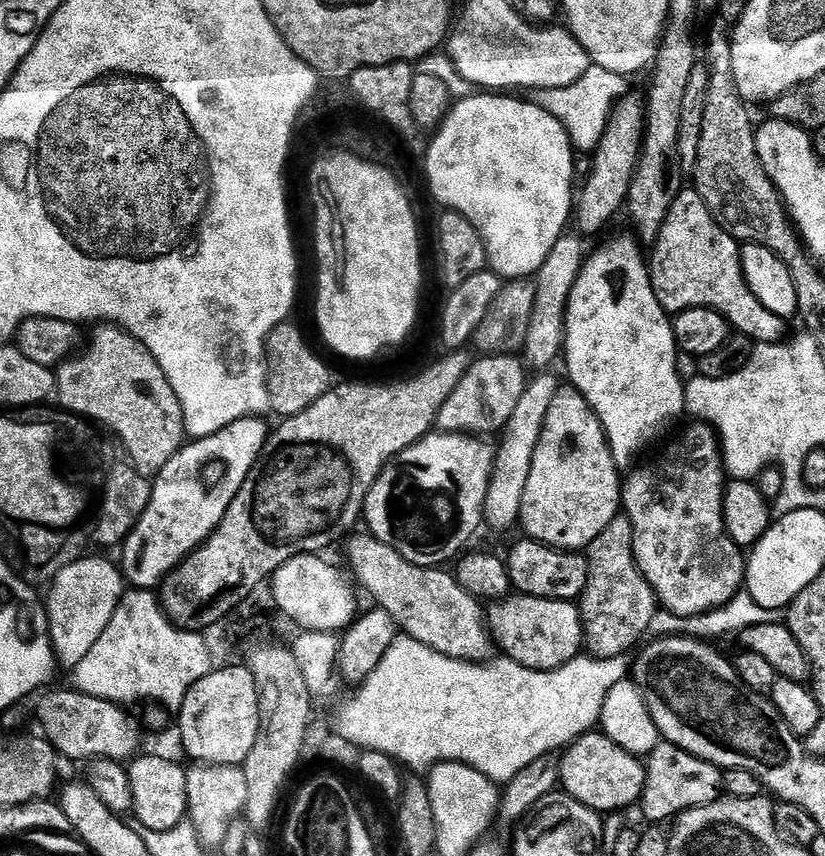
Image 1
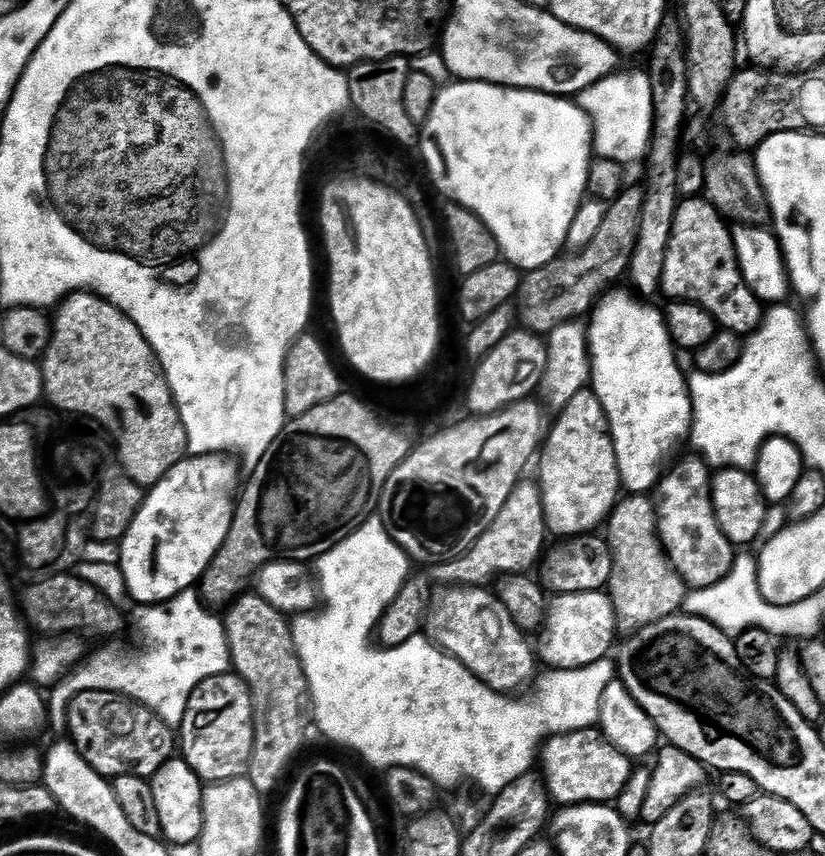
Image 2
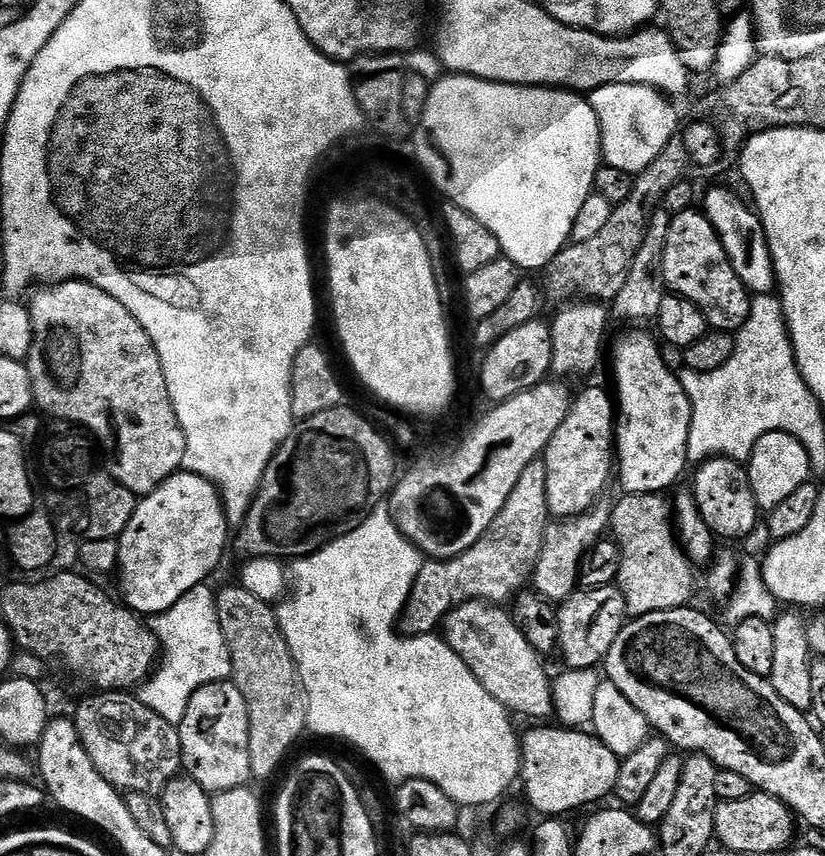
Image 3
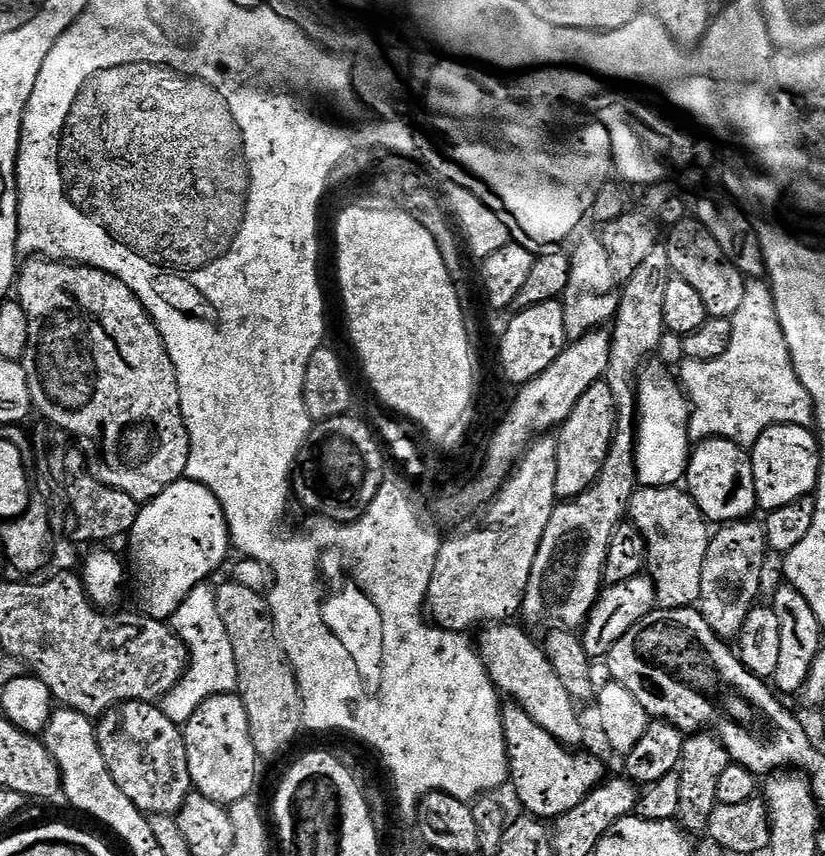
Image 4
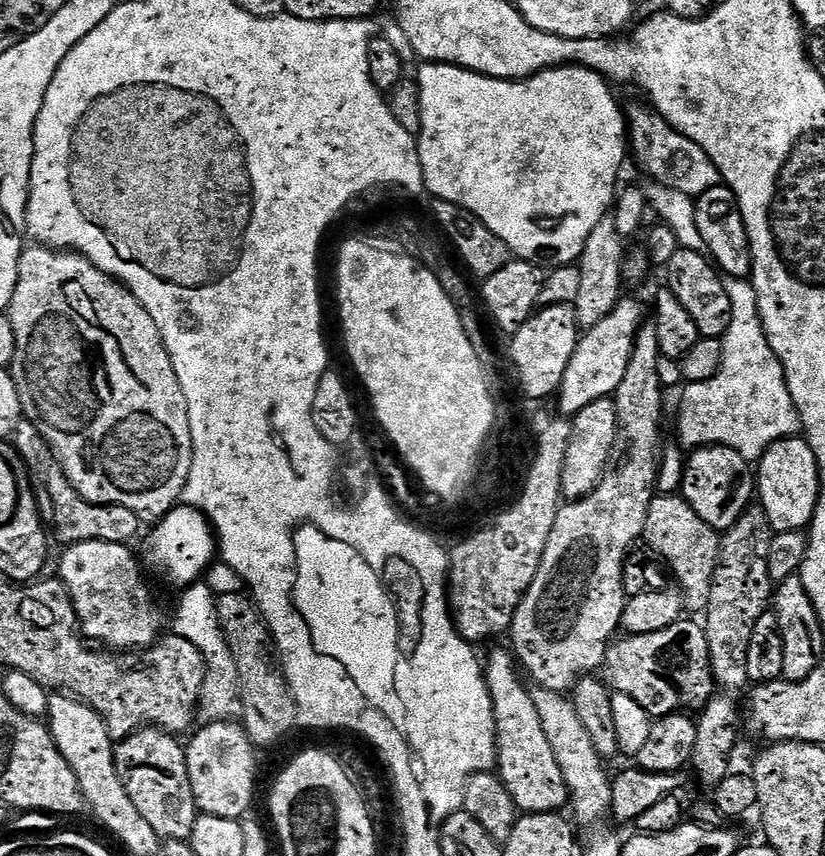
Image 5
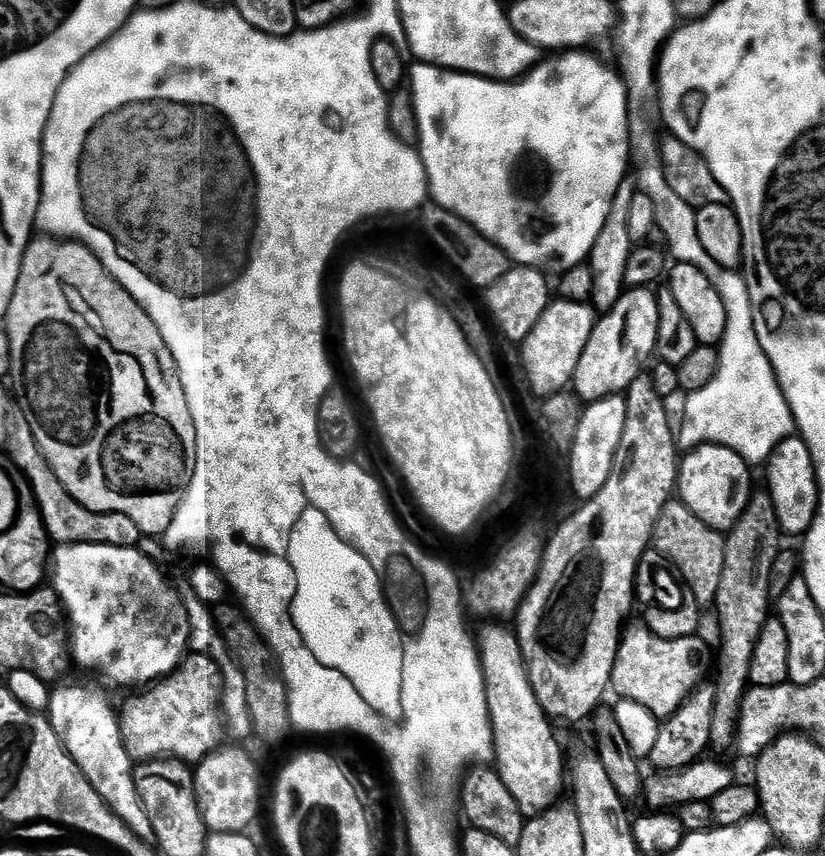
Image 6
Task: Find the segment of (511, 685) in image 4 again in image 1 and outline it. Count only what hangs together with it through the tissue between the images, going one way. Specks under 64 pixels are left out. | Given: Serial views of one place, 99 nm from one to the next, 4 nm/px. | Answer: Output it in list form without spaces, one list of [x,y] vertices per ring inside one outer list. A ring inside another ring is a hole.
[[[371,534],[363,535],[352,544],[356,576],[368,587],[376,599],[373,601],[387,609],[407,635],[455,660],[488,662],[493,659],[494,636],[486,619],[485,605],[463,588],[453,573],[451,576],[444,572],[448,570],[443,567],[418,566],[386,542]]]

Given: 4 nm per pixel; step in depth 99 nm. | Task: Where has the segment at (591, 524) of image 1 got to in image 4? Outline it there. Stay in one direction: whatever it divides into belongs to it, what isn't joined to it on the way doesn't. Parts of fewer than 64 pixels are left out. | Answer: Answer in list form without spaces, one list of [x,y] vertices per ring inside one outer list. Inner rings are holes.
[[[597,386],[580,399],[578,406],[574,406],[570,418],[558,432],[560,445],[554,449],[554,455],[558,466],[556,494],[561,501],[572,502],[595,484],[604,469],[615,432],[616,407],[612,395],[607,387]]]

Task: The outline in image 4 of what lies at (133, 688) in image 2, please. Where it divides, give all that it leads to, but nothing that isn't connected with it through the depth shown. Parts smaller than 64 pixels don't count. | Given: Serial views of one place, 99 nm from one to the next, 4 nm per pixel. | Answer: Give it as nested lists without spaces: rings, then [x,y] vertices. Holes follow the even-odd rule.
[[[205,582],[193,590],[172,615],[170,627],[188,651],[188,668],[184,677],[164,695],[162,707],[166,718],[178,726],[187,724],[188,719],[211,696],[235,693],[238,686],[238,662],[234,662],[234,646],[230,646],[230,634],[222,626],[218,614],[218,602],[213,585]]]

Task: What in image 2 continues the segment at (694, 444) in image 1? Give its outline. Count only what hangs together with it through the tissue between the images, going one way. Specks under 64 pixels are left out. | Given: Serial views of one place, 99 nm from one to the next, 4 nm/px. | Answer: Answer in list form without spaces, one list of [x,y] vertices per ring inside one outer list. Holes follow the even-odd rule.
[[[699,455],[680,460],[660,477],[654,489],[656,534],[672,569],[684,579],[689,589],[718,584],[731,572],[737,549],[722,534],[712,501],[712,477],[709,465]]]

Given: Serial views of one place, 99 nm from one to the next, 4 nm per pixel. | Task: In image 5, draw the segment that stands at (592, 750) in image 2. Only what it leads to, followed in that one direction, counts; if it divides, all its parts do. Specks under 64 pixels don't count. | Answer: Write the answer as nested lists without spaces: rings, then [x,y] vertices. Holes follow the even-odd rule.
[[[507,647],[504,648],[494,649],[483,665],[496,723],[498,775],[521,813],[560,812],[563,804],[565,807],[569,803],[568,787],[558,762],[554,762],[554,750],[550,750],[550,742],[546,742],[531,691],[527,687],[524,689],[525,681],[516,677],[518,661]]]

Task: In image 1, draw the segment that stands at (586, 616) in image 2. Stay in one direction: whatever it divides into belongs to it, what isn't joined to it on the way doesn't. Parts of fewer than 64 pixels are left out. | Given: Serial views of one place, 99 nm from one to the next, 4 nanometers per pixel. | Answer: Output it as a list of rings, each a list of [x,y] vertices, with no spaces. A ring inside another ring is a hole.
[[[514,594],[491,605],[490,622],[495,643],[504,647],[503,655],[534,670],[561,668],[581,655],[586,644],[586,617],[571,600]]]

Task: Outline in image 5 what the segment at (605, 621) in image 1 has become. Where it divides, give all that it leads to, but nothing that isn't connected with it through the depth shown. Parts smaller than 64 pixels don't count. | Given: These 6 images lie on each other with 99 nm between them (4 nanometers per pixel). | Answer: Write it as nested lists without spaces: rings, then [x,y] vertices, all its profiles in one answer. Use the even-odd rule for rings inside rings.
[[[657,494],[652,497],[650,510],[646,514],[643,539],[647,547],[662,561],[668,563],[670,571],[676,575],[675,587],[684,598],[685,609],[689,613],[703,613],[710,602],[710,586],[716,569],[716,559],[720,557],[720,536],[717,529],[702,522],[698,514],[687,504],[680,494]]]

